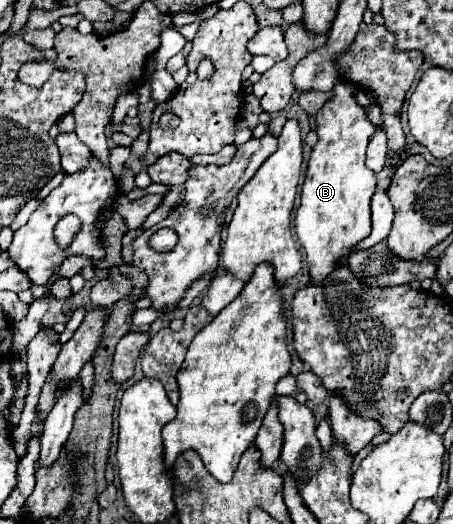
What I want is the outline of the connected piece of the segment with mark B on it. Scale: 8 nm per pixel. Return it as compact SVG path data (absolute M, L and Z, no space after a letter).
M334 85L334 99L328 101L316 115L318 143L308 161L306 181L302 185L302 199L296 211L296 233L306 251L308 271L312 283L322 283L372 231L370 199L376 189L376 173L364 165L366 147L376 131L368 121L364 107L360 107L346 85Z

